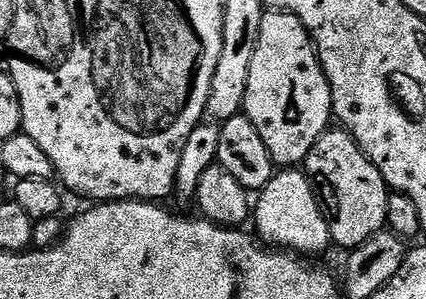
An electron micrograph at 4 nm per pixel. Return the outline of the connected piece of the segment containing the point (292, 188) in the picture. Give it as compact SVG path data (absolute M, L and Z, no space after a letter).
M282 169L264 185L264 189L257 192L256 202L252 207L252 224L257 238L263 244L269 245L275 249L285 249L291 253L301 253L303 256L318 255L321 251L326 251L332 247L328 221L324 221L324 213L318 204L316 193L312 189L310 179L302 169Z

